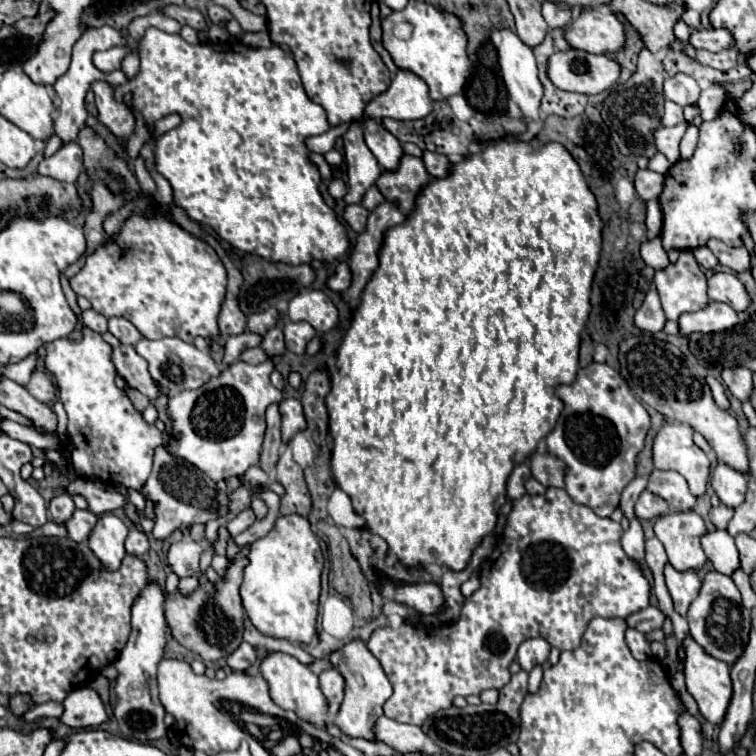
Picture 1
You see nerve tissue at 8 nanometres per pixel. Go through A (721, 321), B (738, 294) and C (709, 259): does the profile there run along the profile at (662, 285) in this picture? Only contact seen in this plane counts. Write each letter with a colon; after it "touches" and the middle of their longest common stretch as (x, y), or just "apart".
A: touches (692, 311)
B: touches (706, 288)
C: touches (695, 259)

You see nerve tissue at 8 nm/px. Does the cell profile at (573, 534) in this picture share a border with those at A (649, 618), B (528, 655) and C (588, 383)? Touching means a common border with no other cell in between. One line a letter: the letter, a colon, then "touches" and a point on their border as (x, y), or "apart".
A: touches (636, 611)
B: touches (528, 639)
C: touches (584, 505)

